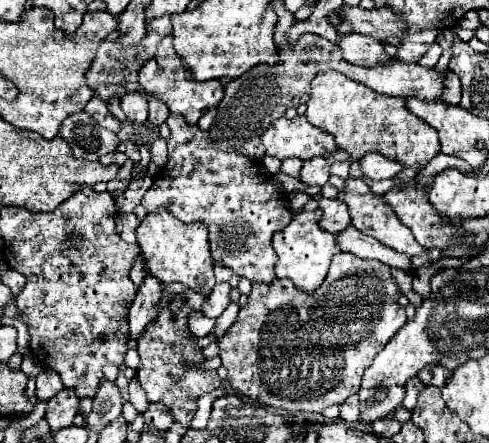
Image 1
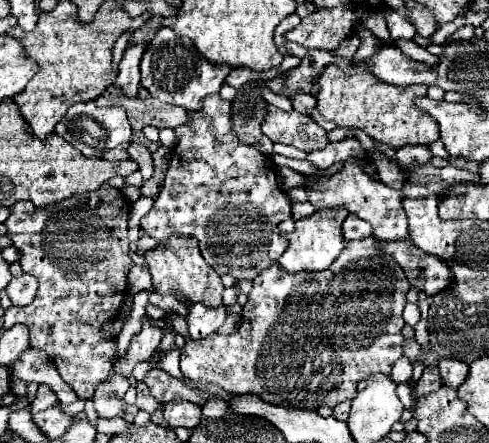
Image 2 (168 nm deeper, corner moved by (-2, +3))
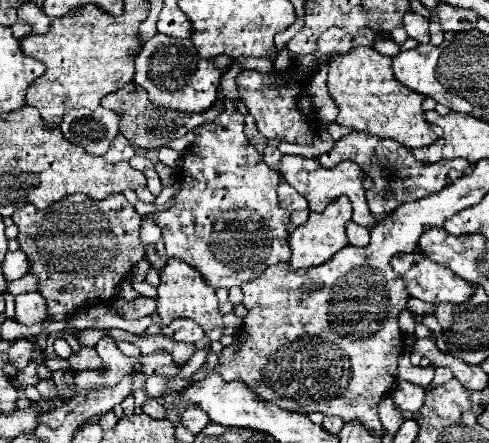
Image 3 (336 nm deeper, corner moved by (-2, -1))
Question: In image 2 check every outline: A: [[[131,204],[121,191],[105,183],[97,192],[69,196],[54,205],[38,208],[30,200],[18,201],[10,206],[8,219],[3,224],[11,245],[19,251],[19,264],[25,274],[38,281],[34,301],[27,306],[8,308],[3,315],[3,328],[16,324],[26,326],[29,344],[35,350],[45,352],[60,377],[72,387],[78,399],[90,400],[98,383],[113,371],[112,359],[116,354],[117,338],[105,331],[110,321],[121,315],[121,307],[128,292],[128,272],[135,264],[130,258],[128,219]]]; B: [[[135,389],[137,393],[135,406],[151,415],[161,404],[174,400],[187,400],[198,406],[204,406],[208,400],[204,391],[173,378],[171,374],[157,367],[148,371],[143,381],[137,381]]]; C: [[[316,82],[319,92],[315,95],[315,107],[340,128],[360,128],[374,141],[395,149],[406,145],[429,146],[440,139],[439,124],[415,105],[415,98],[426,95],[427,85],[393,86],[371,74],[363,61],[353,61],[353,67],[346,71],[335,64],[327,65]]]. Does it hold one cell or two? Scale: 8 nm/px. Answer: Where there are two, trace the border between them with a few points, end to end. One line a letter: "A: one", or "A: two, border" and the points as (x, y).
A: one
B: two, border (143, 380), (151, 393), (160, 405)
C: one

